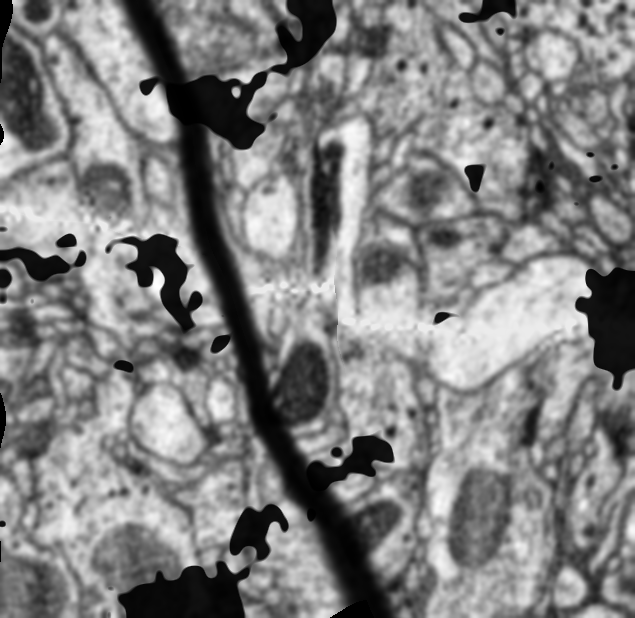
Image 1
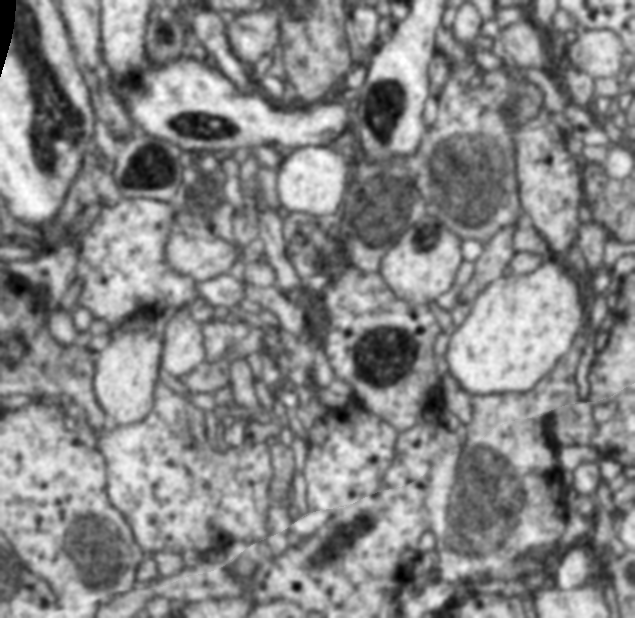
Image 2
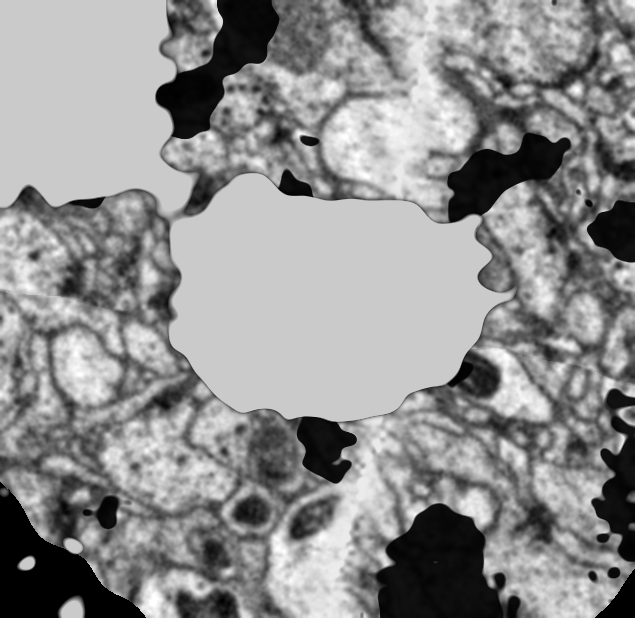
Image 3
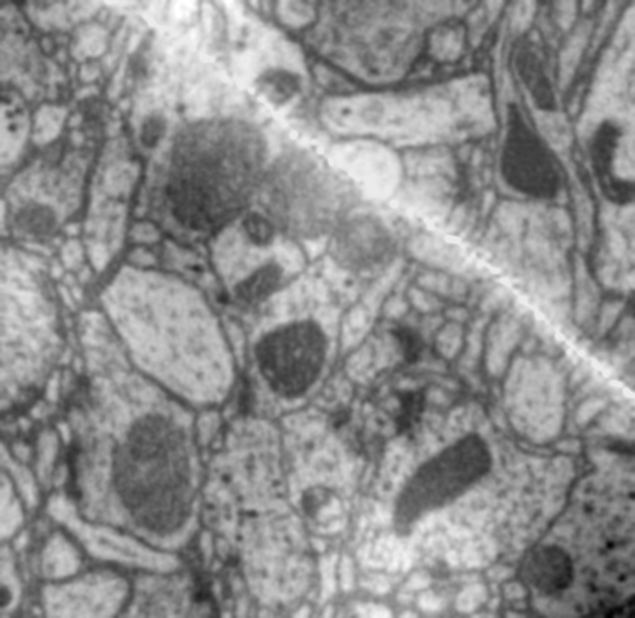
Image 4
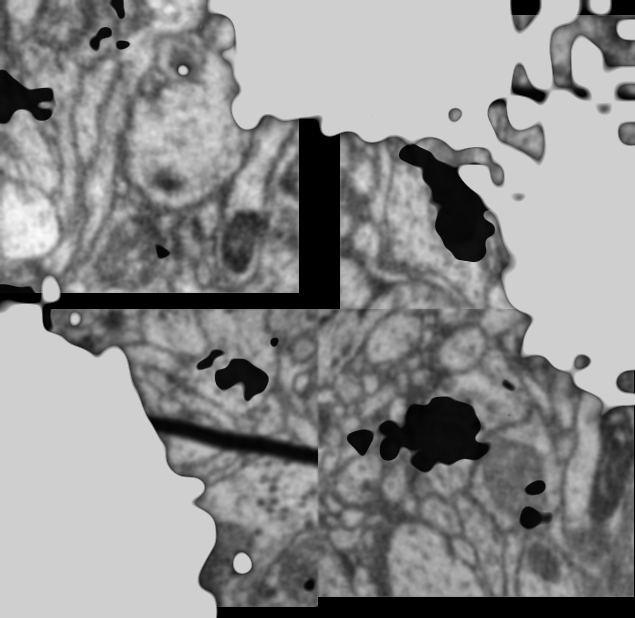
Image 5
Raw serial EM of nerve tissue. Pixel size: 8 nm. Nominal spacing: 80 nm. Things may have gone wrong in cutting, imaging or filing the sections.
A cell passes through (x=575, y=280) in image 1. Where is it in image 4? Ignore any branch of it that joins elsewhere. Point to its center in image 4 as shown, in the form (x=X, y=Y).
(x=172, y=338)

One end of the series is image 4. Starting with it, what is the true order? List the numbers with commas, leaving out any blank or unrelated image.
4, 2, 3, 5, 1

